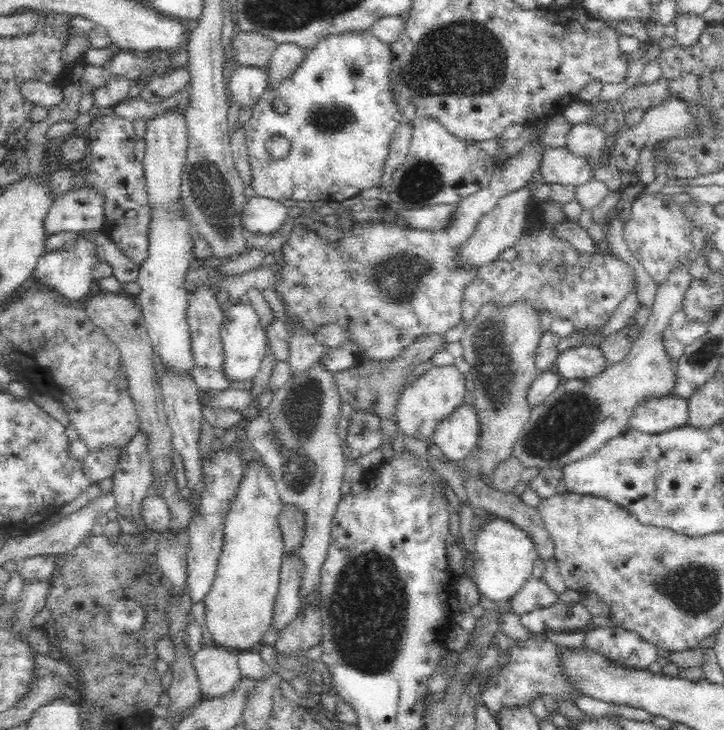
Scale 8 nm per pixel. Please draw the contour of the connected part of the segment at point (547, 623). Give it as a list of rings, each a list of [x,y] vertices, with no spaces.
[[[562,600],[546,608],[537,608],[519,614],[520,622],[535,634],[544,631],[587,630],[592,614],[581,603],[566,603]]]

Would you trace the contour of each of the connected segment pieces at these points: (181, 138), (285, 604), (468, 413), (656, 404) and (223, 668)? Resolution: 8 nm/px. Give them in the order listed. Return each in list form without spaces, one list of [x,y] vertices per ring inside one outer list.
[[[163,105],[162,112],[146,119],[145,155],[143,169],[146,177],[146,191],[151,210],[150,220],[150,257],[139,269],[138,284],[141,291],[138,294],[142,317],[149,332],[153,352],[156,354],[160,371],[166,365],[174,369],[190,369],[193,358],[190,352],[190,335],[186,323],[186,294],[184,287],[186,273],[193,259],[194,240],[181,218],[181,210],[177,200],[180,199],[182,167],[187,151],[187,122],[185,114],[176,106]]]
[[[283,556],[281,579],[272,611],[271,627],[281,631],[298,618],[301,598],[298,592],[300,559],[294,556]]]
[[[464,403],[434,429],[433,444],[441,458],[464,460],[476,446],[479,424],[474,409]]]
[[[654,396],[638,401],[628,419],[628,428],[654,434],[688,425],[688,399],[674,396]]]
[[[222,647],[201,648],[194,654],[194,667],[200,683],[201,696],[211,699],[234,690],[241,670],[237,652]]]

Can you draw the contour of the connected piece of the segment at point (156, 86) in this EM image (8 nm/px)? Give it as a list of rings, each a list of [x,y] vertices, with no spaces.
[[[187,67],[172,70],[166,75],[152,74],[150,82],[144,83],[140,89],[139,97],[150,103],[164,101],[182,92],[190,79],[191,74]]]

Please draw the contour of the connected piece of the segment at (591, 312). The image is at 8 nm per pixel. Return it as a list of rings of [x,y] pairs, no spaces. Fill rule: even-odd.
[[[531,198],[526,200],[525,210],[526,220],[512,246],[516,250],[516,258],[498,259],[486,264],[474,276],[462,292],[462,322],[470,323],[486,305],[528,305],[538,317],[546,312],[553,319],[570,320],[579,332],[598,332],[610,321],[625,296],[635,288],[634,271],[615,256],[578,252],[568,240],[558,238],[557,225],[546,224],[541,217],[541,209]],[[498,290],[504,290],[508,296],[490,294]]]

